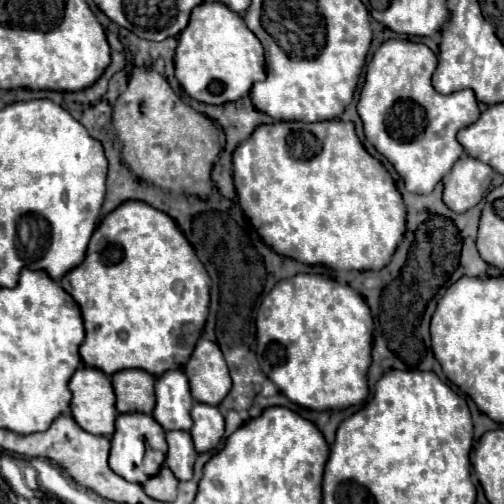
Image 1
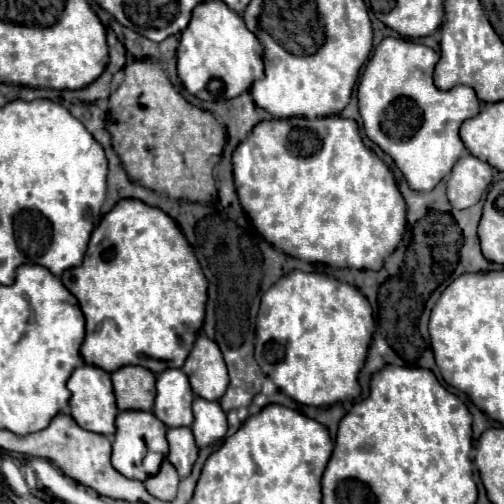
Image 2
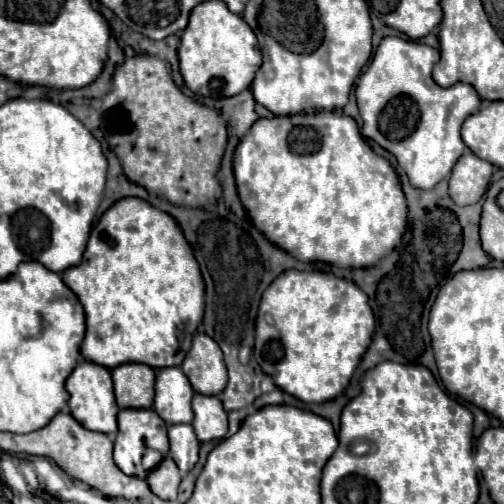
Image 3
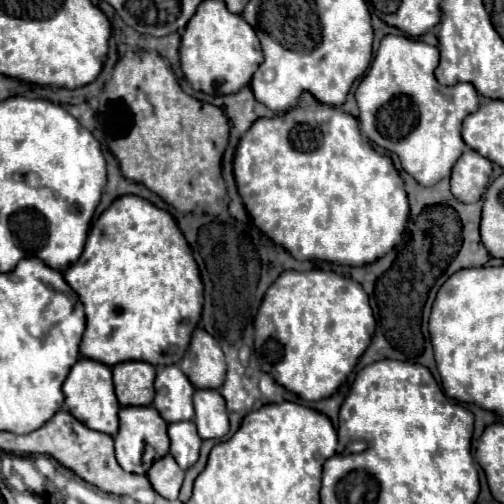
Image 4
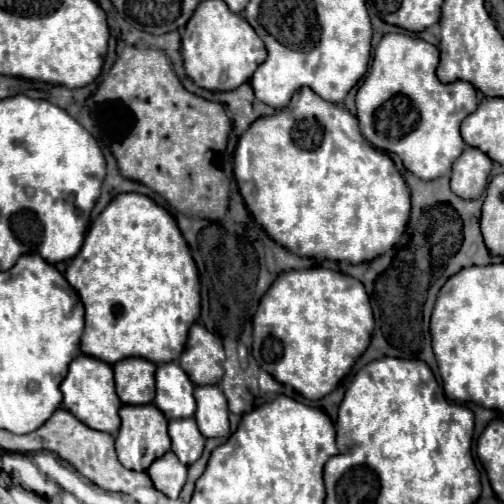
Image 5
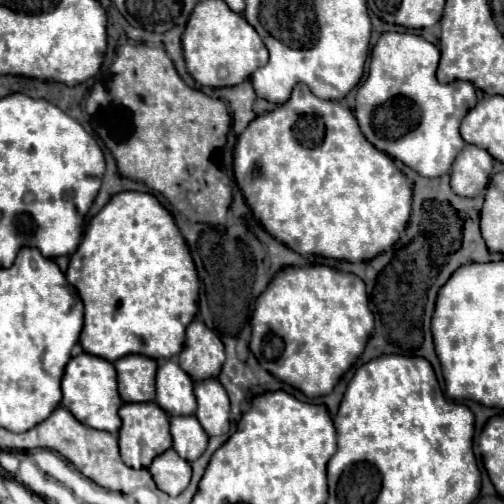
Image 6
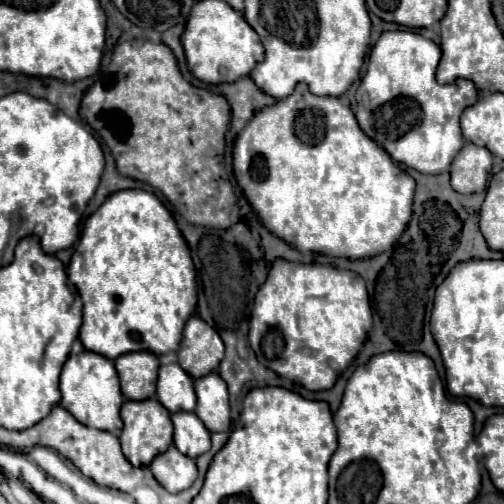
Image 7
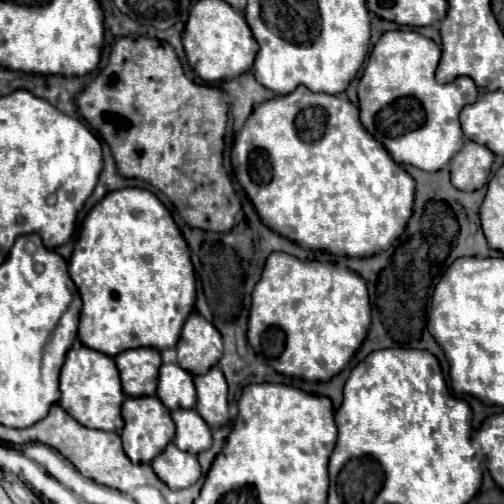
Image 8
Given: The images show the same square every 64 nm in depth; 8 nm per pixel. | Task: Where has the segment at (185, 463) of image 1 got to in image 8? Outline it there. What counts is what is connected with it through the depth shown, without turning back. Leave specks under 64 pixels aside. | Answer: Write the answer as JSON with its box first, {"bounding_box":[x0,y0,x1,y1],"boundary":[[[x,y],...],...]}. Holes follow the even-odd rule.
{"bounding_box":[172,410,212,454],"boundary":[[[174,410],[172,420],[176,424],[174,444],[180,450],[198,454],[212,446],[212,430],[196,410]]]}

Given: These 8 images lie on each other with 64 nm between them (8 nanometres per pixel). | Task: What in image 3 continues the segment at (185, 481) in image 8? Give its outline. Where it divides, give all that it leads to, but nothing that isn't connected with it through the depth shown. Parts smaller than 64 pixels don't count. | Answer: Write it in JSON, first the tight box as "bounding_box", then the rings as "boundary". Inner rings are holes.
{"bounding_box":[146,456,182,500],"boundary":[[[168,456],[158,464],[158,468],[152,470],[152,472],[148,474],[148,478],[146,478],[150,490],[152,490],[158,498],[162,498],[162,500],[176,500],[180,480],[182,480],[180,470],[176,468],[174,460],[168,458]]]}

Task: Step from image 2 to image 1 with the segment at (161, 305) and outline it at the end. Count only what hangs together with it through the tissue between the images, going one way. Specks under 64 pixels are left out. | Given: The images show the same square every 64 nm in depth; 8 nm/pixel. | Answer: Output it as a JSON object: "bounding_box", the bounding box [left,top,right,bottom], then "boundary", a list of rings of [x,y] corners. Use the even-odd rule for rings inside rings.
{"bounding_box":[60,202,210,376],"boundary":[[[124,202],[114,212],[110,212],[100,222],[96,232],[92,234],[84,264],[80,264],[72,272],[64,274],[64,278],[60,280],[60,286],[76,300],[76,304],[78,304],[78,308],[82,312],[86,338],[84,338],[84,342],[80,346],[80,356],[82,356],[84,364],[90,366],[90,368],[102,370],[106,376],[112,376],[112,374],[116,374],[116,372],[120,372],[124,368],[140,368],[140,370],[144,370],[144,372],[148,372],[152,376],[162,376],[164,372],[168,372],[172,368],[180,368],[182,370],[184,364],[188,362],[188,356],[192,354],[192,348],[196,346],[196,342],[198,342],[198,338],[200,338],[200,334],[204,330],[206,316],[208,316],[208,306],[210,306],[210,276],[208,276],[204,264],[200,264],[194,248],[190,246],[190,242],[184,238],[184,234],[180,232],[176,222],[168,214],[148,206],[144,202]]]}

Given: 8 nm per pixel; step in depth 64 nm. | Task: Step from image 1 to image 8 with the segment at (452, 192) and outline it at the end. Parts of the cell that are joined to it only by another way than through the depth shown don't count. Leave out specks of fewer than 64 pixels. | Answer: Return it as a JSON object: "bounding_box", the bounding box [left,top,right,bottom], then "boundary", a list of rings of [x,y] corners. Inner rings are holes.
{"bounding_box":[450,140,494,190],"boundary":[[[466,140],[462,150],[450,162],[452,184],[458,190],[478,190],[488,182],[494,154],[472,140]]]}

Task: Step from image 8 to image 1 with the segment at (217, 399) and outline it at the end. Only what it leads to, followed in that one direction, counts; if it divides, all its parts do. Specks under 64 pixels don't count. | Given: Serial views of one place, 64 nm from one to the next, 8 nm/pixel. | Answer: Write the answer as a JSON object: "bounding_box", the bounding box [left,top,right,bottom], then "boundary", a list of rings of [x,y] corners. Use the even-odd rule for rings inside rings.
{"bounding_box":[190,402,224,452],"boundary":[[[196,402],[192,408],[194,426],[190,430],[196,452],[214,450],[224,436],[224,418],[216,406]]]}

